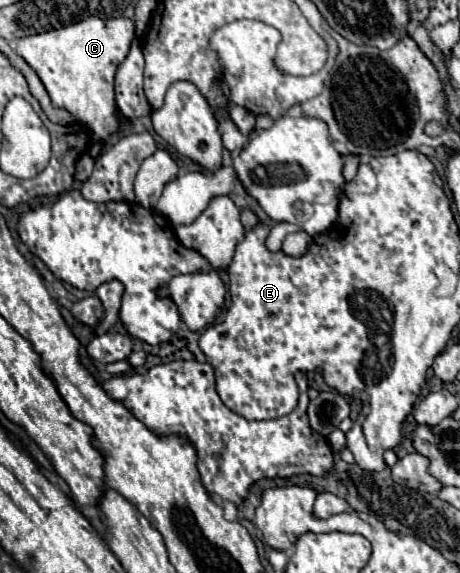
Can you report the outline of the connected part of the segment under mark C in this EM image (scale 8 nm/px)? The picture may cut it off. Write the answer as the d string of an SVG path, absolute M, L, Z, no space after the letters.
M88 17L68 27L52 29L40 35L18 39L16 53L38 73L52 105L66 109L78 123L82 123L90 137L104 141L128 123L120 121L114 103L114 75L118 65L126 59L134 39L134 19L98 19Z

